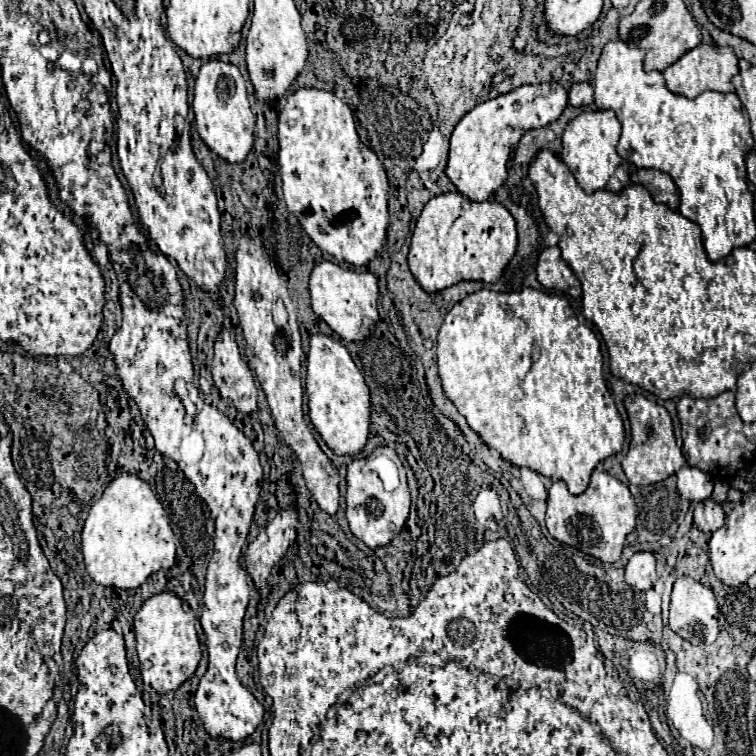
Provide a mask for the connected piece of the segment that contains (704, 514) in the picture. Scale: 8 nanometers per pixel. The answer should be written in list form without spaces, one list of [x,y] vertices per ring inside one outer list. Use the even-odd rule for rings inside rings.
[[[708,498],[704,502],[698,502],[694,506],[694,526],[700,528],[706,534],[718,530],[724,524],[724,518],[726,518],[724,510],[712,498]]]

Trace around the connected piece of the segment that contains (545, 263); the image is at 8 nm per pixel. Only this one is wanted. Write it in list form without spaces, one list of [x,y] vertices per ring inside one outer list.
[[[558,246],[546,248],[540,254],[536,272],[538,272],[538,280],[544,288],[564,292],[566,296],[572,296],[572,298],[580,298],[580,282],[578,282],[574,270],[562,260]]]

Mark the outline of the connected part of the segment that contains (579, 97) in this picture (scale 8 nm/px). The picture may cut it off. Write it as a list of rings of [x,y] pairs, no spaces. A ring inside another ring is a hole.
[[[572,84],[568,90],[568,100],[572,106],[590,106],[594,102],[594,88],[590,84]]]

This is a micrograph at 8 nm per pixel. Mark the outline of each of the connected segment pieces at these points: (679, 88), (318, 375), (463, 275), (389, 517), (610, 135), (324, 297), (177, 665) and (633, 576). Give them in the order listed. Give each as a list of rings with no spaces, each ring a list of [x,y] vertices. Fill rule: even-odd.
[[[700,44],[692,50],[688,50],[676,64],[666,68],[662,74],[666,78],[666,86],[686,98],[696,98],[704,90],[716,90],[716,92],[732,92],[732,76],[738,72],[738,58],[732,48],[714,48]]]
[[[316,334],[310,338],[306,394],[312,426],[328,448],[342,456],[360,454],[370,434],[370,390],[348,350],[332,336]]]
[[[460,192],[434,196],[422,210],[412,232],[408,264],[426,292],[438,292],[462,280],[498,282],[518,246],[516,222],[496,200],[474,202]]]
[[[382,446],[376,448],[368,458],[354,460],[348,464],[348,488],[346,488],[346,518],[352,534],[362,540],[368,548],[380,548],[392,542],[400,534],[408,520],[410,492],[406,472],[394,450]]]
[[[588,110],[576,116],[562,134],[562,162],[570,168],[584,192],[592,194],[596,190],[620,192],[630,184],[628,162],[616,152],[620,138],[620,122],[612,110]]]
[[[322,262],[312,270],[310,296],[314,312],[346,342],[358,342],[372,334],[378,316],[378,284],[372,272],[344,270],[338,264]]]
[[[170,592],[156,594],[148,598],[134,616],[134,628],[144,684],[150,684],[150,688],[158,694],[178,690],[196,672],[202,658],[200,640],[196,634],[196,616],[190,606]]]
[[[636,552],[626,564],[626,584],[636,590],[652,588],[656,580],[656,558],[654,552]]]

